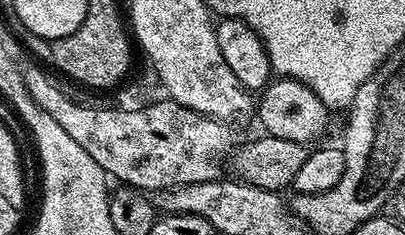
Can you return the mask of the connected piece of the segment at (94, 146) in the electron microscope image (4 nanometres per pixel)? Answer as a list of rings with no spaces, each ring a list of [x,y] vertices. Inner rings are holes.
[[[25,68],[24,79],[38,105],[58,121],[109,178],[117,177],[120,180],[117,182],[125,186],[141,191],[159,191],[190,183],[219,181],[225,176],[225,158],[234,149],[231,124],[190,111],[190,107],[182,107],[182,103],[171,99],[157,99],[140,110],[79,105],[40,69]]]

